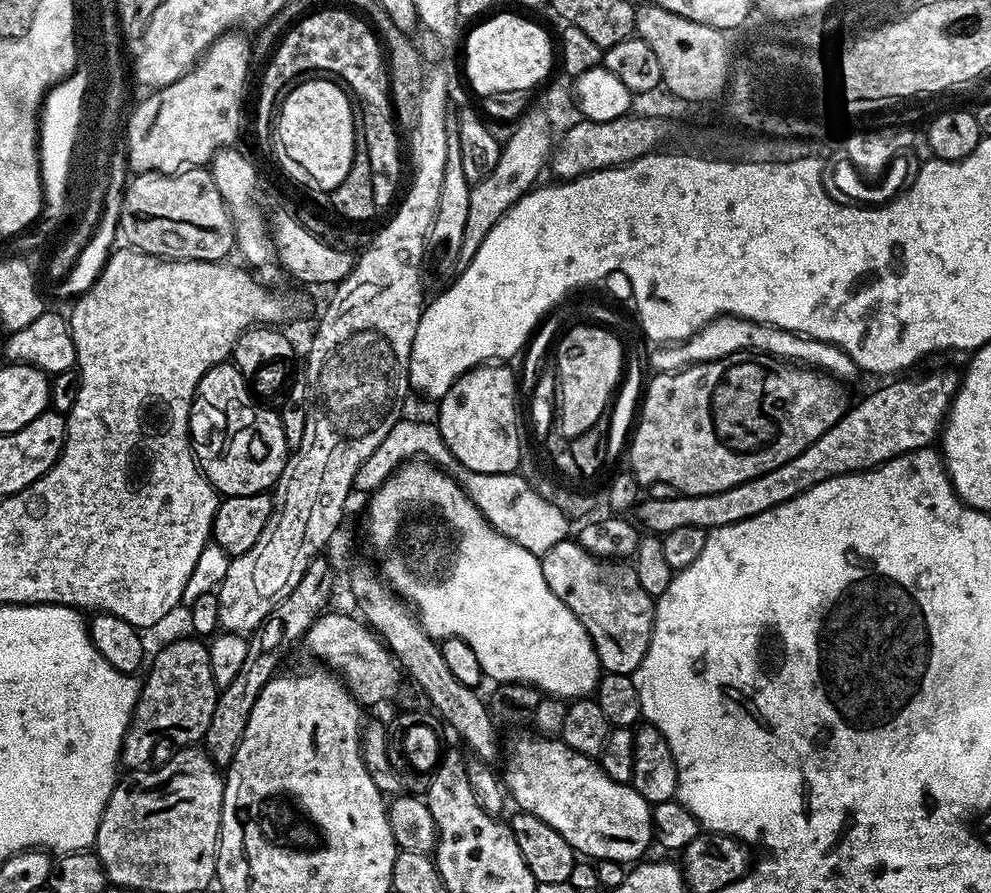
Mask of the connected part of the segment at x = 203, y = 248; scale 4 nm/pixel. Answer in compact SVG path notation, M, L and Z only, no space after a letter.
M207 167L189 168L183 172L142 172L133 175L124 189L121 204L119 231L127 243L137 252L147 252L149 256L159 256L165 260L214 260L223 261L228 251L233 251L236 243L233 220L218 192Z

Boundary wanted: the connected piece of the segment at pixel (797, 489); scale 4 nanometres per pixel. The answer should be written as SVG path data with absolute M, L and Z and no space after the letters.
M948 368L945 372L932 372L917 380L900 379L904 378L893 379L888 382L893 384L870 393L853 408L851 405L844 417L834 422L826 434L810 442L810 446L806 446L798 458L758 478L730 486L730 490L701 496L677 494L674 498L645 499L638 508L639 523L652 534L679 530L681 526L698 526L705 530L730 526L746 518L754 518L766 510L774 510L774 506L782 506L798 498L798 494L818 486L818 482L845 476L848 472L866 472L896 456L929 447L933 443L931 440L941 435L952 401L956 399L956 391L960 389L961 373Z

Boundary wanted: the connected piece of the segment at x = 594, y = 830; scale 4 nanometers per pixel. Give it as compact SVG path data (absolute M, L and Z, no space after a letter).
M543 734L531 735L518 737L509 748L507 745L506 755L503 757L502 780L511 803L513 800L515 807L521 812L529 812L534 814L534 818L542 818L546 826L554 826L554 830L558 830L558 834L562 834L562 838L566 838L566 842L570 842L570 846L581 857L591 858L593 861L616 860L625 866L639 861L643 857L640 855L654 844L652 810L646 798L635 792L631 784L614 782L614 778L607 776L593 757L578 754L578 750L566 746L563 740Z

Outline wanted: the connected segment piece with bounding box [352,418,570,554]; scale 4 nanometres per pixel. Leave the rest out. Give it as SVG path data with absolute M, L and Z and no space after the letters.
M401 418L392 427L390 434L386 434L386 438L378 442L374 454L370 454L370 458L366 458L362 466L358 466L358 474L352 483L353 489L357 493L371 494L382 486L391 472L417 458L427 460L455 476L464 487L464 492L490 522L490 526L494 526L494 530L498 530L506 538L518 542L518 546L543 554L558 546L558 542L569 539L570 519L567 514L536 494L528 480L524 481L516 472L471 472L468 468L463 468L446 446L439 427L435 423L427 424L424 420Z

